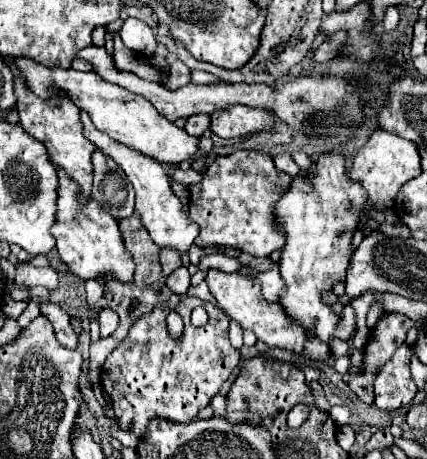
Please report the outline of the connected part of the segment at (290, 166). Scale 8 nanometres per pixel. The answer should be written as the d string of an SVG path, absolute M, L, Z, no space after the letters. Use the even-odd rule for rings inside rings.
M287 152L275 156L275 166L277 166L277 170L287 172L287 174L291 174L291 176L297 176L297 174L299 174L299 166L297 166L295 160L291 158L291 154L287 154Z

